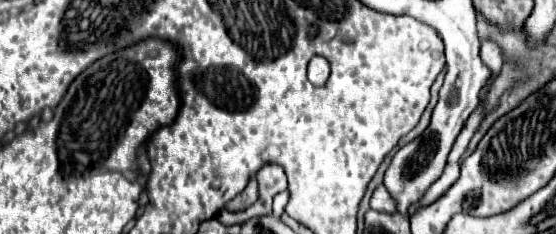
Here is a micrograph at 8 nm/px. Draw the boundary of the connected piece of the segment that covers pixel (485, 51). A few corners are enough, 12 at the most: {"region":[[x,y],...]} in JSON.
{"region":[[481,42],[481,60],[497,74],[503,66],[501,48]]}

